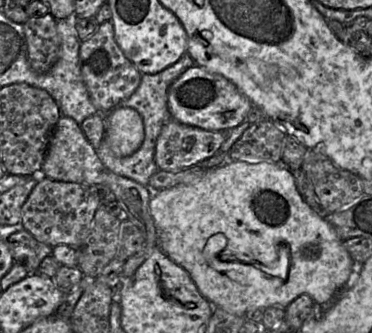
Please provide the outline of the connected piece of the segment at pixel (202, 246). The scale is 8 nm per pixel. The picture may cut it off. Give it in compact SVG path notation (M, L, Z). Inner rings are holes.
M229 161L222 166L209 170L208 173L195 184L178 184L174 187L162 189L150 199L149 210L155 223L158 236L158 247L176 264L184 268L196 284L199 292L213 305L228 313L245 316L248 310L269 306L287 307L294 299L302 294L309 295L314 303L322 305L342 290L350 278L353 259L344 247L335 229L326 221L325 217L313 210L301 196L292 171L283 163L261 161L248 163L244 161ZM280 246L288 248L279 255Z

